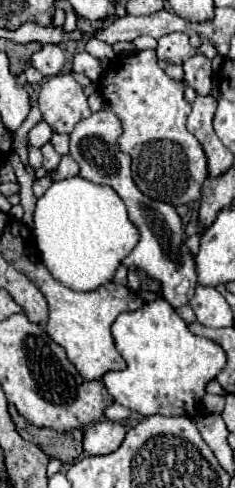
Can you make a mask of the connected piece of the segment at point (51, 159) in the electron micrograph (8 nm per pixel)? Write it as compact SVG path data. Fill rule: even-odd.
M45 143L45 145L41 147L41 153L43 153L43 167L45 167L47 171L51 171L51 169L55 169L55 167L59 165L61 155L57 155L57 151L53 149L51 143Z

